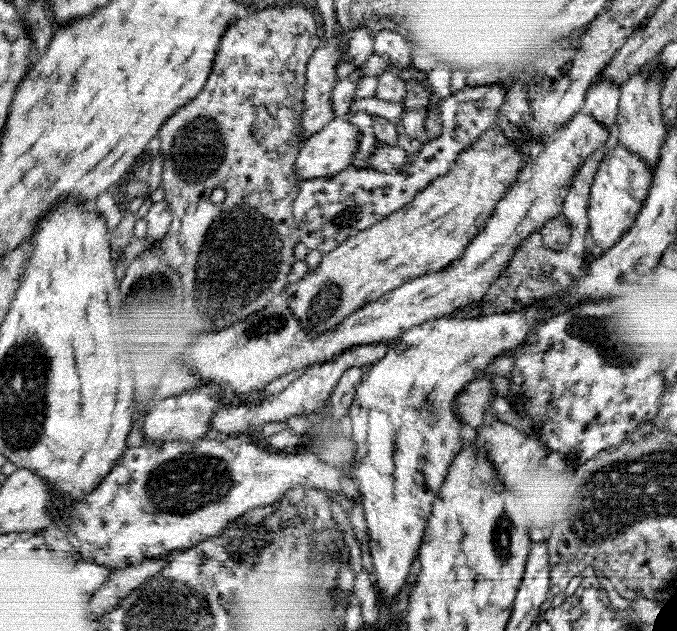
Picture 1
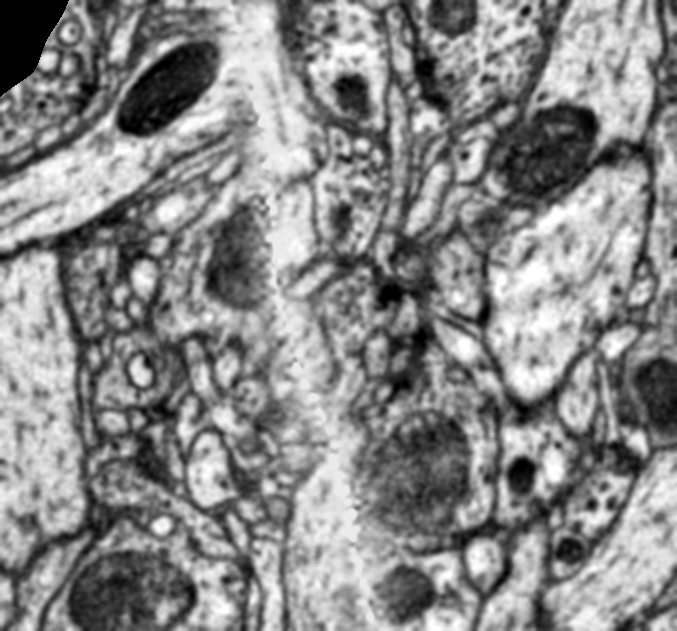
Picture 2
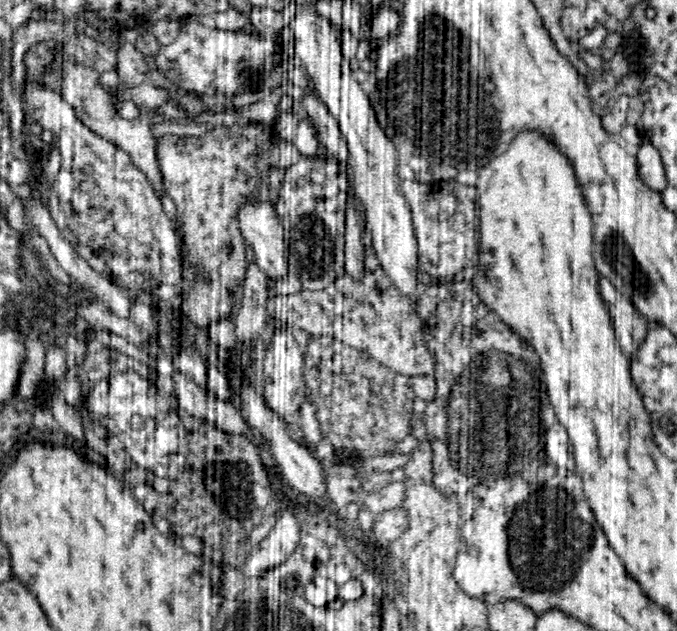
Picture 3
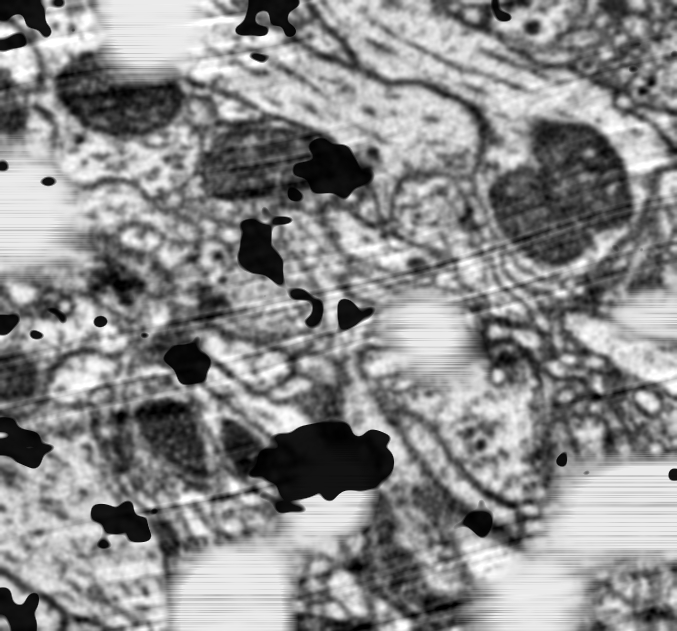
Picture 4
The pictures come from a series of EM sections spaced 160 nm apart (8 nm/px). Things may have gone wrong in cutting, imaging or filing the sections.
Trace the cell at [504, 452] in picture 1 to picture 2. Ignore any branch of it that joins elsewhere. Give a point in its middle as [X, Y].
[577, 400]

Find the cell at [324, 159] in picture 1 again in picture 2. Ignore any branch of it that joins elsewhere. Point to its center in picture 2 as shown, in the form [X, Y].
[210, 484]

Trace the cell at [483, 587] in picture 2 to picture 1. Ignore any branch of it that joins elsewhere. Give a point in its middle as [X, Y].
[669, 275]

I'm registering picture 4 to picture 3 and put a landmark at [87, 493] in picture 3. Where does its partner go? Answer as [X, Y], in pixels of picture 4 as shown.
[158, 561]

